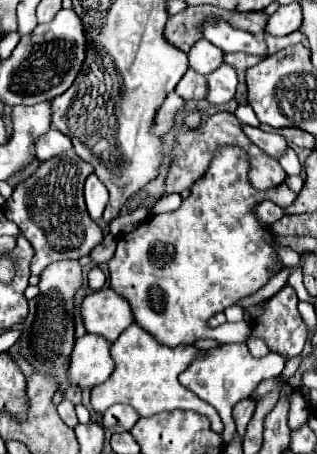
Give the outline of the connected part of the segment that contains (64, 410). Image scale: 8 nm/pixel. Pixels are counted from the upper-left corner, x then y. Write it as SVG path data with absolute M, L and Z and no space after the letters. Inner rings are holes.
M63 400L63 402L57 406L57 412L59 412L61 420L63 420L69 428L73 428L73 426L79 424L79 420L77 420L77 416L75 416L75 406L73 406L73 402Z

